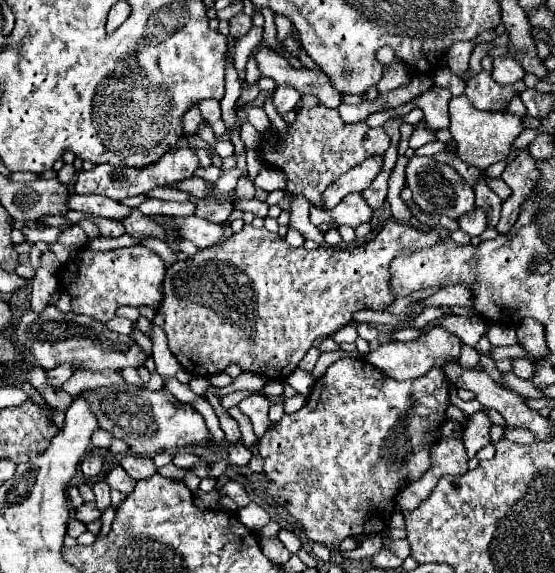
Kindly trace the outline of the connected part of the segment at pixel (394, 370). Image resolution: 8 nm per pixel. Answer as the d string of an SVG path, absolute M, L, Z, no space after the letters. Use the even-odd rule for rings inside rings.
M432 328L428 334L420 336L414 342L384 342L378 350L370 352L366 360L396 380L408 380L426 374L430 366L442 366L442 362L450 358L450 354L454 354L454 358L460 356L460 338L446 332L444 328Z

